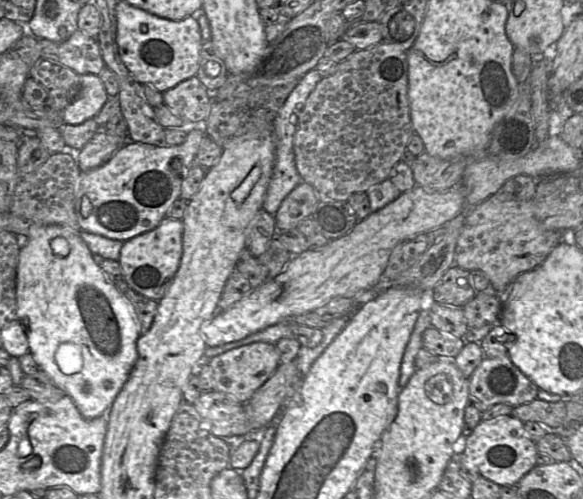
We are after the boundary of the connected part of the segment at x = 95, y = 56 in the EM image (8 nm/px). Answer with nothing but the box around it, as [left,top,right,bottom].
[38,29,106,75]

